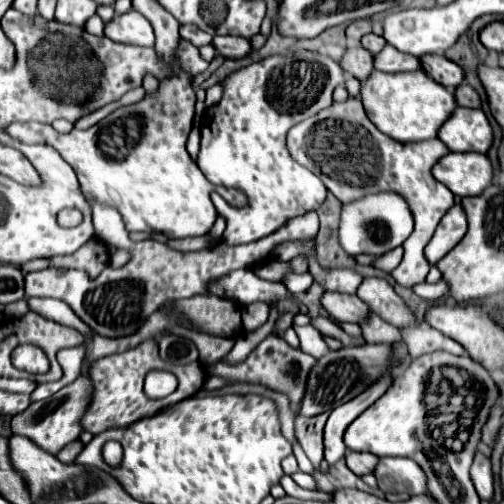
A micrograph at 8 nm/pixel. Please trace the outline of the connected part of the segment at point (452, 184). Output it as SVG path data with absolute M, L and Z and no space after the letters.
M448 152L432 168L432 174L456 196L476 196L492 184L492 166L484 154L478 152Z

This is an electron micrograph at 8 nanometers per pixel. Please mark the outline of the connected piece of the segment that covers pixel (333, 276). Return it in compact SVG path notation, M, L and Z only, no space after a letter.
M332 270L324 276L324 286L326 290L332 290L332 292L356 294L356 288L360 286L360 282L362 282L362 276L352 270Z

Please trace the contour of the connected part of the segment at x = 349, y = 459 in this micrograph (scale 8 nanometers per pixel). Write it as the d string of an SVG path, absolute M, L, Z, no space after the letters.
M348 452L346 454L346 466L356 474L356 476L364 476L368 472L372 472L378 464L378 458L374 454L366 454L366 452Z

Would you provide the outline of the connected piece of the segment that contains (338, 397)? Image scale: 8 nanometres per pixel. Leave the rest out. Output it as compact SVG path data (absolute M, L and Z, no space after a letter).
M366 344L366 346L350 346L340 348L336 352L328 352L318 358L314 368L310 370L306 382L306 396L300 404L300 414L316 416L322 412L330 412L340 404L356 398L364 392L372 382L376 382L384 372L390 370L390 346L388 344Z

